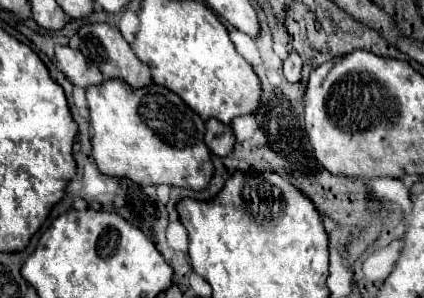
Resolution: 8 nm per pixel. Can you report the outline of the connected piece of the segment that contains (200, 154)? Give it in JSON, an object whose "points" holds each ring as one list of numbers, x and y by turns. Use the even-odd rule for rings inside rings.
{"points":[[109,79,97,87,89,87,87,101,91,111,91,127,95,131,93,157,103,175,125,177,137,185,165,183,171,187,185,187,193,191,207,189,215,167,211,163,211,151,203,141,205,121,191,107,187,107,181,97,155,83,141,89,131,89,121,79]]}

